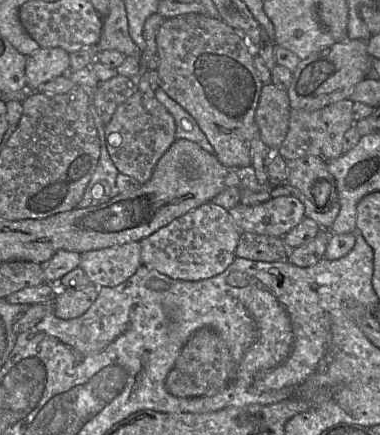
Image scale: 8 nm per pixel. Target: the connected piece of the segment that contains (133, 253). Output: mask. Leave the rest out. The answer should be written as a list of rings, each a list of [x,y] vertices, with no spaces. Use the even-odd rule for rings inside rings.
[[[132,242],[80,254],[80,264],[92,285],[115,287],[142,266],[140,242]]]

